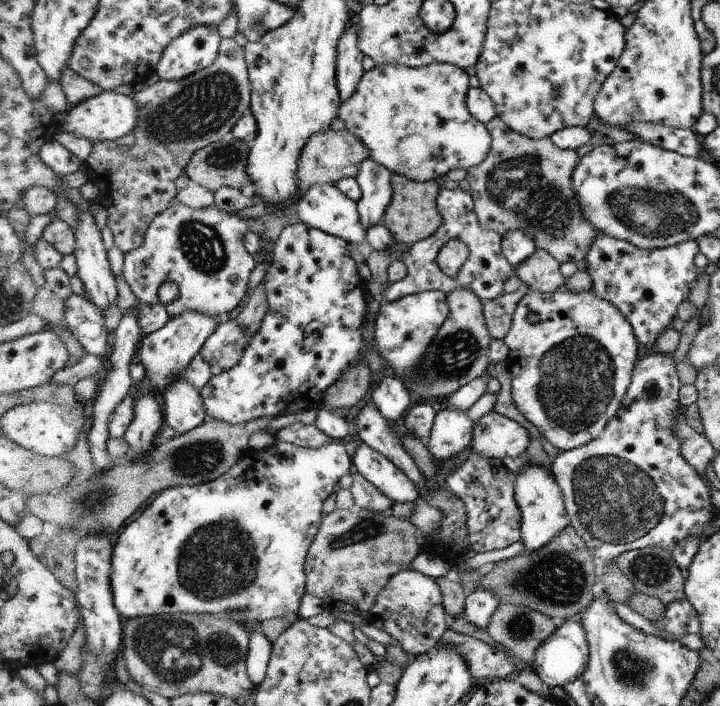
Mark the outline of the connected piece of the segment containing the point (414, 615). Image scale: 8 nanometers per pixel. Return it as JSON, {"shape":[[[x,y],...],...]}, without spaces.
{"shape":[[[409,569],[396,574],[387,583],[365,619],[385,631],[413,659],[438,646],[448,629],[442,603],[441,589],[434,578]]]}

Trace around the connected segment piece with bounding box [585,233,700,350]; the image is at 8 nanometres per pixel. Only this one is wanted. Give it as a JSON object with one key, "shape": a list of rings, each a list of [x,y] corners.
{"shape":[[[600,233],[591,246],[591,250],[585,259],[588,263],[587,272],[591,275],[594,291],[602,299],[612,302],[624,314],[633,326],[637,336],[637,342],[643,345],[644,350],[656,347],[658,335],[668,326],[672,326],[672,318],[676,316],[676,308],[680,302],[684,302],[688,292],[690,292],[690,282],[699,278],[699,270],[694,266],[694,256],[698,254],[698,246],[695,241],[687,241],[665,247],[662,249],[641,250],[640,247],[633,246],[612,236]]]}

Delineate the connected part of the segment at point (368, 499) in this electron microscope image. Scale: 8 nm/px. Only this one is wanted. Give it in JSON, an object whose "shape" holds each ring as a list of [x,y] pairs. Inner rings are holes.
{"shape":[[[354,472],[353,482],[349,492],[352,494],[355,507],[373,512],[387,514],[392,502],[380,490],[376,489],[362,474]]]}

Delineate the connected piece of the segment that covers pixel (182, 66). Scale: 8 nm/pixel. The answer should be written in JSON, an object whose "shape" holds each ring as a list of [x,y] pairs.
{"shape":[[[200,25],[192,28],[169,45],[158,66],[157,74],[168,81],[183,80],[213,66],[221,54],[223,40],[220,28],[215,25]]]}

